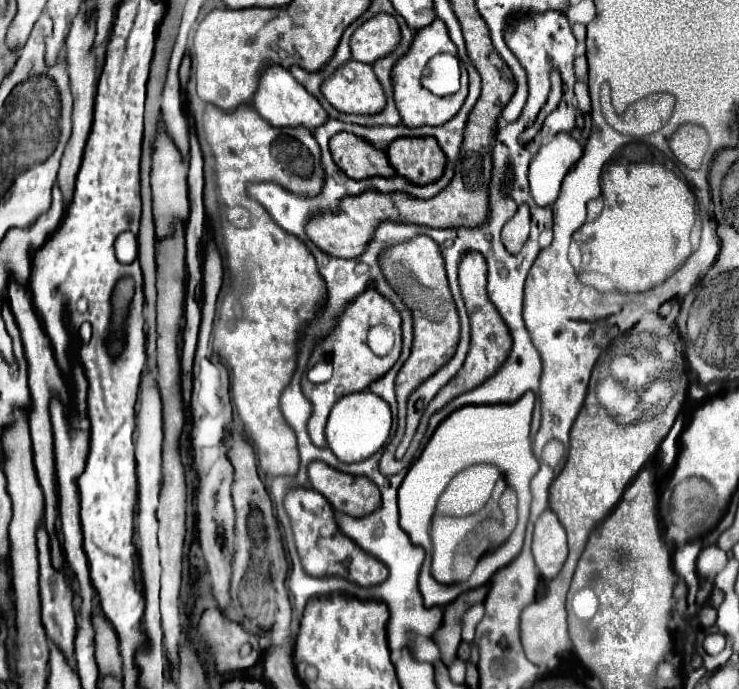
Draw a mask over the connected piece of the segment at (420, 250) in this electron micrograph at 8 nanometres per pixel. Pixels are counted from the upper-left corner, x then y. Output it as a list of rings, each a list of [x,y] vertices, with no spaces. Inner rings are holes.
[[[416,235],[416,239],[408,241],[408,243],[398,243],[396,247],[388,247],[388,251],[384,251],[384,255],[380,255],[380,269],[384,271],[384,277],[388,279],[390,287],[404,299],[406,307],[412,311],[412,319],[414,319],[414,341],[412,341],[412,353],[408,357],[408,361],[402,365],[402,369],[398,371],[396,377],[396,397],[398,397],[398,419],[402,423],[402,419],[406,417],[406,401],[410,397],[410,393],[424,381],[428,379],[432,373],[436,373],[442,365],[448,363],[448,359],[454,355],[458,339],[460,339],[460,321],[458,321],[458,313],[454,307],[454,301],[448,293],[448,281],[446,281],[446,271],[444,271],[444,261],[440,255],[438,245],[426,237],[426,235]]]

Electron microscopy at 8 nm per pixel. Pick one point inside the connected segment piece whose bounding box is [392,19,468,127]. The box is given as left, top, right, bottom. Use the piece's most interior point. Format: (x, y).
(418, 106)

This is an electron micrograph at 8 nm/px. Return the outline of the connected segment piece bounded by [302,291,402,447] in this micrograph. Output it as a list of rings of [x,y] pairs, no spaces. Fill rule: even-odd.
[[[364,291],[364,295],[358,295],[356,299],[352,299],[352,303],[348,303],[348,307],[344,307],[342,315],[338,315],[336,327],[332,327],[332,331],[320,343],[316,343],[314,355],[312,355],[312,359],[316,359],[316,361],[332,361],[332,365],[334,365],[332,379],[326,381],[326,383],[318,383],[318,385],[310,383],[306,377],[302,379],[302,391],[304,391],[306,399],[312,403],[312,417],[308,421],[308,433],[310,433],[310,439],[316,447],[326,445],[324,427],[326,427],[326,419],[328,419],[334,403],[348,393],[364,391],[372,381],[382,377],[396,363],[396,359],[400,355],[400,349],[402,349],[400,313],[394,309],[392,303],[388,303],[386,297],[382,297],[378,291]],[[374,325],[388,325],[396,335],[392,351],[384,357],[374,355],[370,351],[368,343],[366,343],[368,331]]]

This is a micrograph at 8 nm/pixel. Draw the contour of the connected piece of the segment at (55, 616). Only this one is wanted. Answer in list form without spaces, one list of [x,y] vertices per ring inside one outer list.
[[[44,527],[38,531],[38,551],[40,551],[40,597],[42,597],[42,623],[46,629],[46,635],[52,645],[60,647],[64,651],[64,657],[68,663],[74,663],[74,639],[76,639],[76,611],[72,605],[72,587],[68,585],[66,577],[54,569],[52,555],[50,555],[50,537]]]

